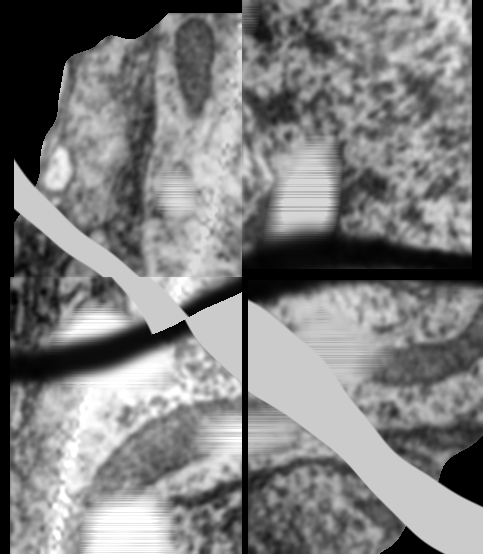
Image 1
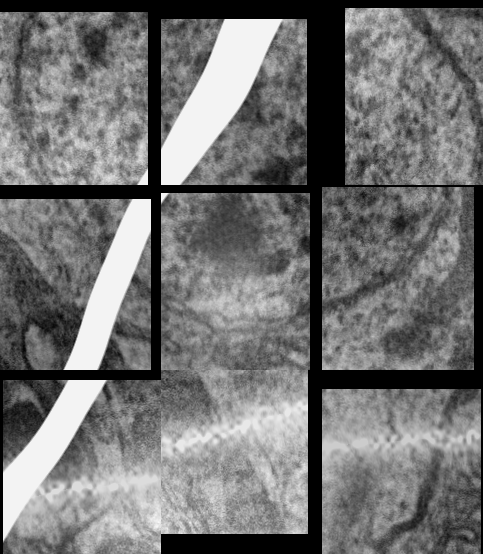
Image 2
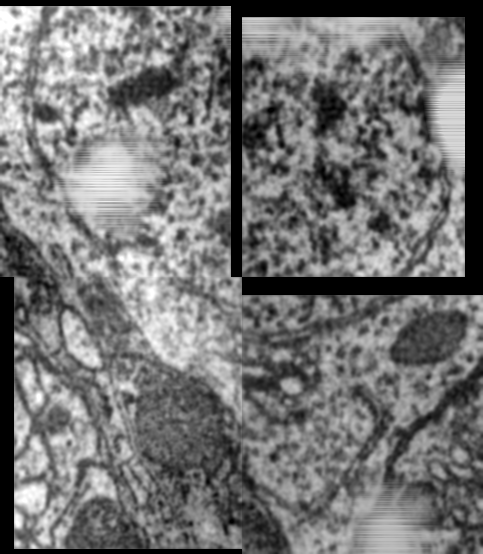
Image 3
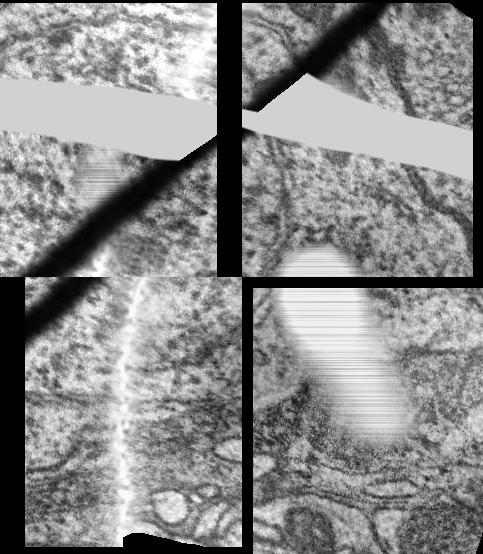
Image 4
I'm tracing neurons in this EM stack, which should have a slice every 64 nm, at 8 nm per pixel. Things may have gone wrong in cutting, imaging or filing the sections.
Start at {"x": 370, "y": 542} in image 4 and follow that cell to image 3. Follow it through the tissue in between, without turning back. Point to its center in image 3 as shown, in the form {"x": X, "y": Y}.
{"x": 72, "y": 440}

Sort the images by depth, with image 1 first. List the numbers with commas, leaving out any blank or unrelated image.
1, 2, 4, 3

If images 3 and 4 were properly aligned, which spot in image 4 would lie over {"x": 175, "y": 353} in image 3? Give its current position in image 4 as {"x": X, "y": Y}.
{"x": 282, "y": 387}

